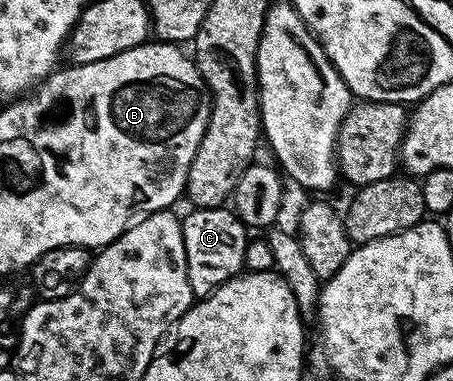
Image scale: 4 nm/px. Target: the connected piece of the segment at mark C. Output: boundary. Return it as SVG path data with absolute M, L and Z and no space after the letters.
M193 208L192 213L183 214L182 228L184 230L184 246L186 247L186 263L188 264L188 282L193 294L203 299L219 285L226 284L230 278L237 276L244 269L244 252L250 237L246 235L246 226L231 208L219 209Z

